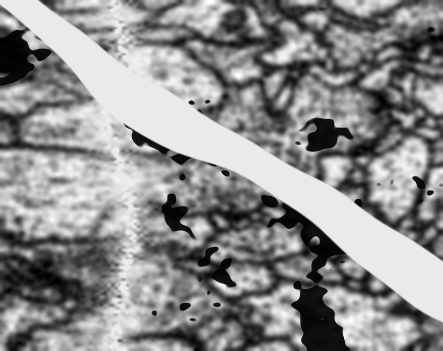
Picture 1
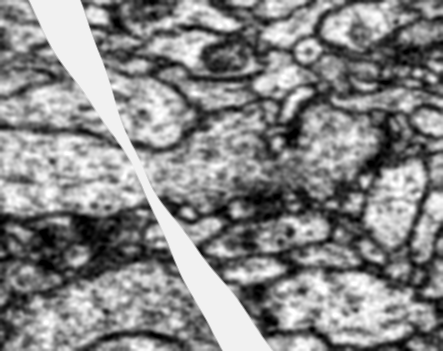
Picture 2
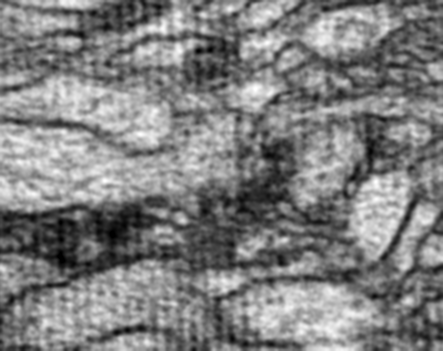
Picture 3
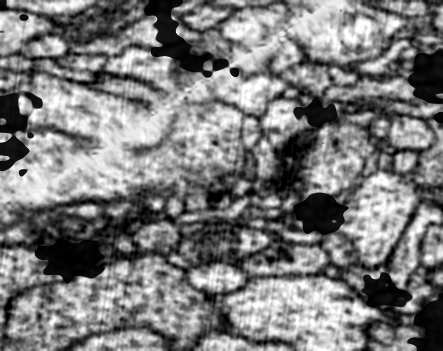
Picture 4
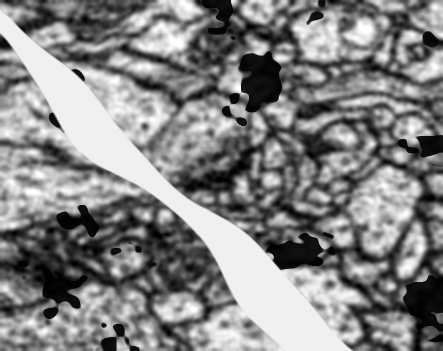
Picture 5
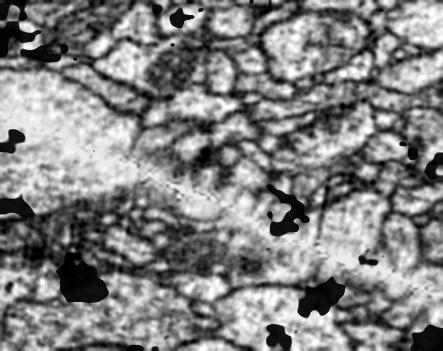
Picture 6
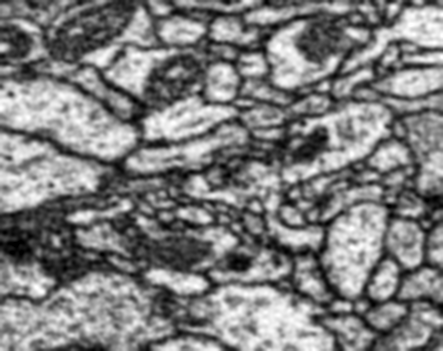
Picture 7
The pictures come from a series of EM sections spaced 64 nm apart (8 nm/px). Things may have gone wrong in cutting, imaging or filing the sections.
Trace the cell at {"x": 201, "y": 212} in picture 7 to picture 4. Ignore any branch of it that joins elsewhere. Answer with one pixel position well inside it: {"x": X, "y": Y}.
{"x": 174, "y": 208}

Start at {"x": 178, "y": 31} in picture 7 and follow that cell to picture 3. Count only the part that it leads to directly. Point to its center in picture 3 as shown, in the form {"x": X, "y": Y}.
{"x": 226, "y": 7}

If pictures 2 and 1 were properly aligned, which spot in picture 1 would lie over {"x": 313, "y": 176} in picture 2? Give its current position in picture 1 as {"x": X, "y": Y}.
{"x": 301, "y": 161}

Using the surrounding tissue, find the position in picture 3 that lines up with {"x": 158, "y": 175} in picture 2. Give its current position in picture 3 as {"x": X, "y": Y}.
{"x": 155, "y": 176}

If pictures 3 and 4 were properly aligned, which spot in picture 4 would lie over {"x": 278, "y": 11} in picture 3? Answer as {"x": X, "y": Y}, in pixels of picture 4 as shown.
{"x": 272, "y": 17}

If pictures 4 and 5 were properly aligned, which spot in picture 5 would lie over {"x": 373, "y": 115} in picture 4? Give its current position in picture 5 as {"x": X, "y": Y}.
{"x": 377, "y": 107}

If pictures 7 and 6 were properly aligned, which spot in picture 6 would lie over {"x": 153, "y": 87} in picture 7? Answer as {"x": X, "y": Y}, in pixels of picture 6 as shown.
{"x": 143, "y": 83}

